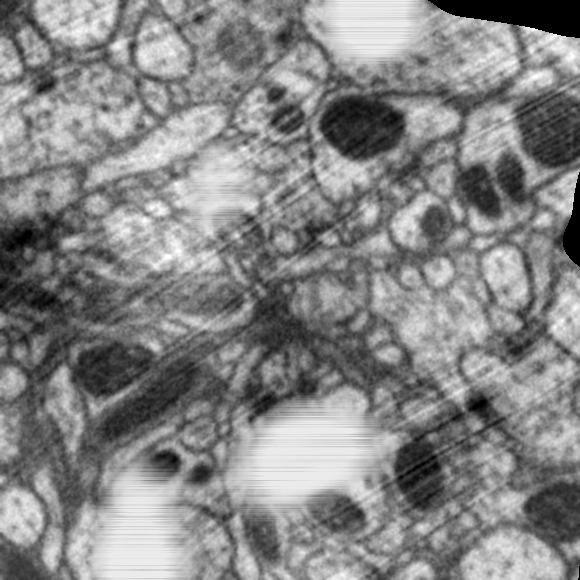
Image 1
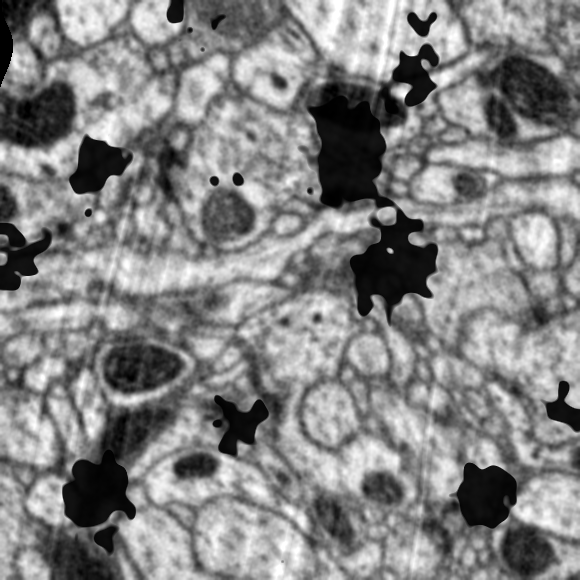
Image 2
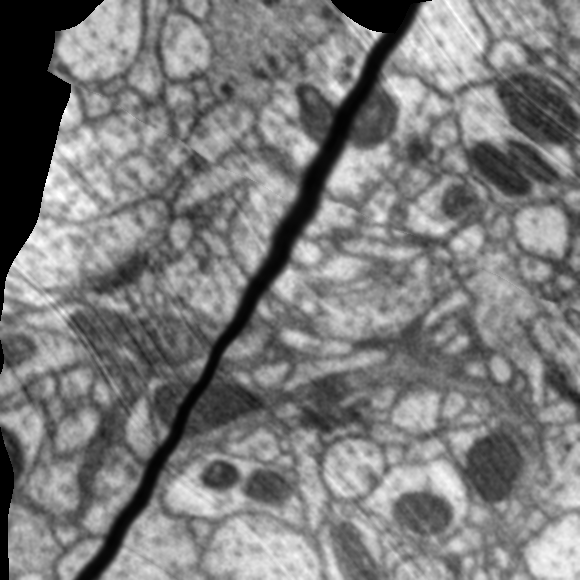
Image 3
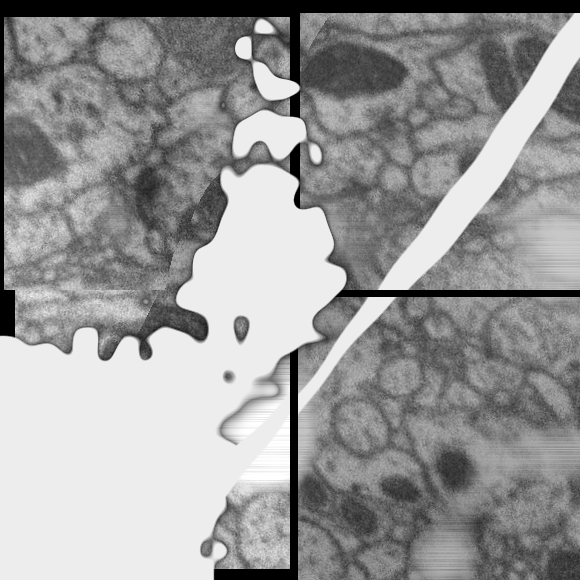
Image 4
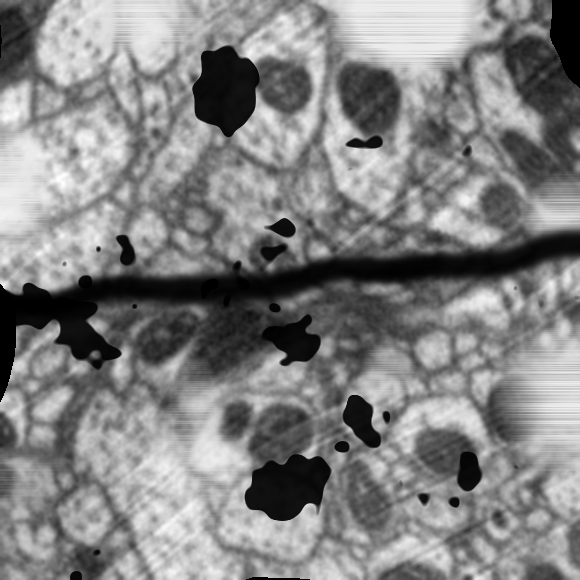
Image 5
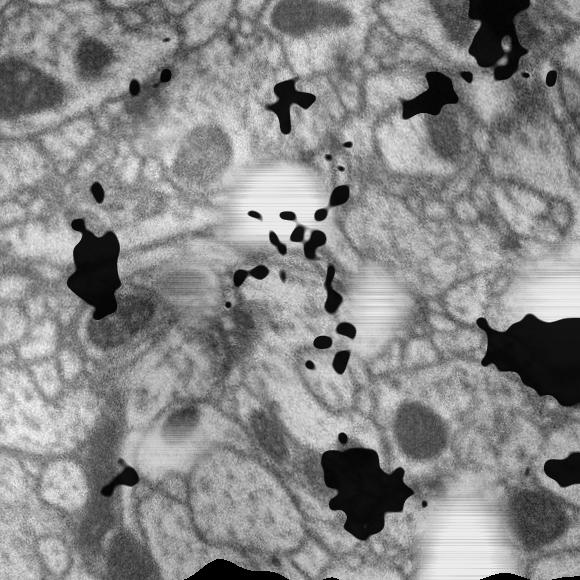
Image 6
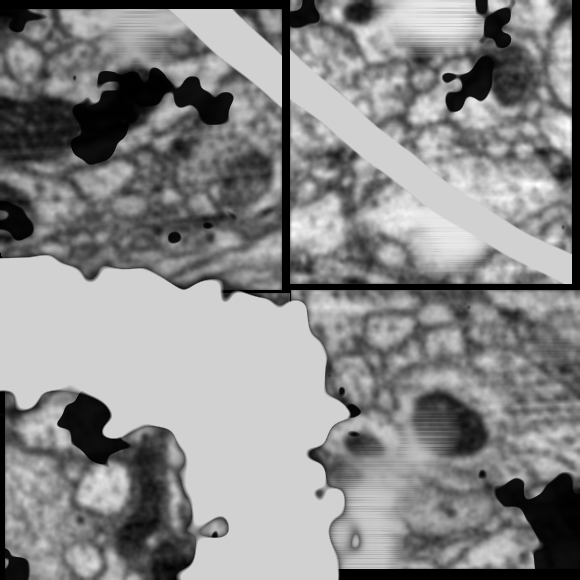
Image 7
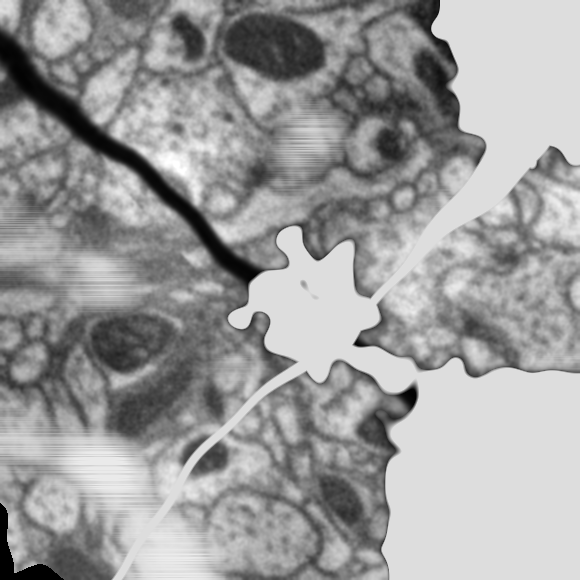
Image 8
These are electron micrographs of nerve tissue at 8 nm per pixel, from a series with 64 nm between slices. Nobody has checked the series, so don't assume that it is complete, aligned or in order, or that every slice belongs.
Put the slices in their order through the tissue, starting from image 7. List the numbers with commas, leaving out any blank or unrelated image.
7, 6, 4, 2, 8, 1, 3, 5

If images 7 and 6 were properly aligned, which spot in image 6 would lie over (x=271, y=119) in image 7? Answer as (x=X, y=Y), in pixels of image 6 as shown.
(x=231, y=89)

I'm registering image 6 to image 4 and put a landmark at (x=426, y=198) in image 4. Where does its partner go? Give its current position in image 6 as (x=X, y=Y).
(x=396, y=170)

